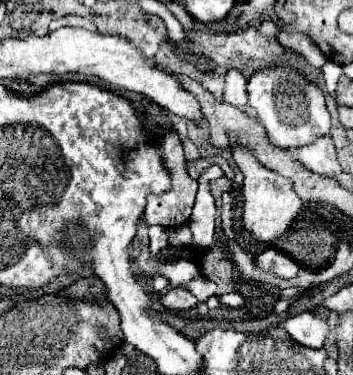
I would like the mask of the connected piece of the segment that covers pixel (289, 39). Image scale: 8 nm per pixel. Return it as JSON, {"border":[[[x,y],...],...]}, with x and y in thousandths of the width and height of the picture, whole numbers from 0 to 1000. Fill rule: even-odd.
{"border":[[[790,77],[790,109],[807,131],[824,131],[841,147],[858,147],[887,179],[915,179],[926,163],[926,152],[904,141],[898,120],[887,109],[875,109],[875,99],[864,99],[864,93],[813,93]]]}

